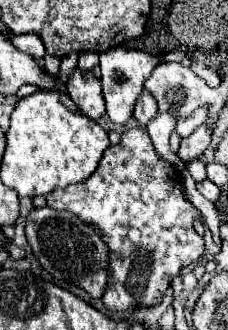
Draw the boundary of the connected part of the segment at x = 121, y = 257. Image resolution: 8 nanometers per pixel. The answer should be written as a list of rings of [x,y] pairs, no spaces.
[[[144,127],[126,129],[122,141],[104,151],[98,169],[84,183],[52,191],[46,201],[90,223],[110,247],[108,287],[102,301],[112,311],[156,305],[170,281],[202,255],[202,237],[194,231],[194,221],[204,217],[186,199],[180,171],[156,155]]]

